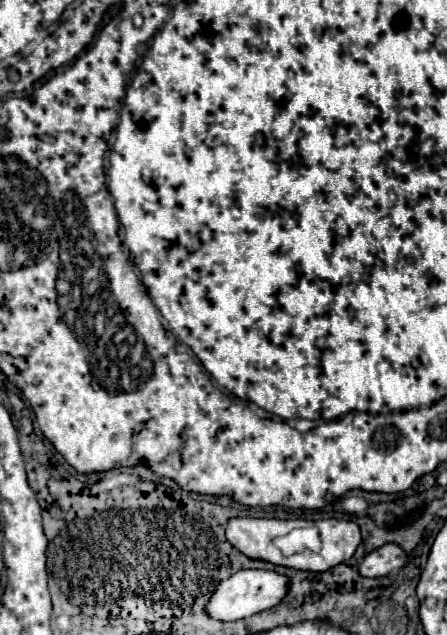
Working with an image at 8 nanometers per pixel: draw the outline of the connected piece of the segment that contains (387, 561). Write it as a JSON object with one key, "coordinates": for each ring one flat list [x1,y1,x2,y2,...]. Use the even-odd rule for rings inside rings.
{"coordinates":[[384,544,372,550,360,564,360,574,368,578,384,578,406,564,408,556,398,544]]}

